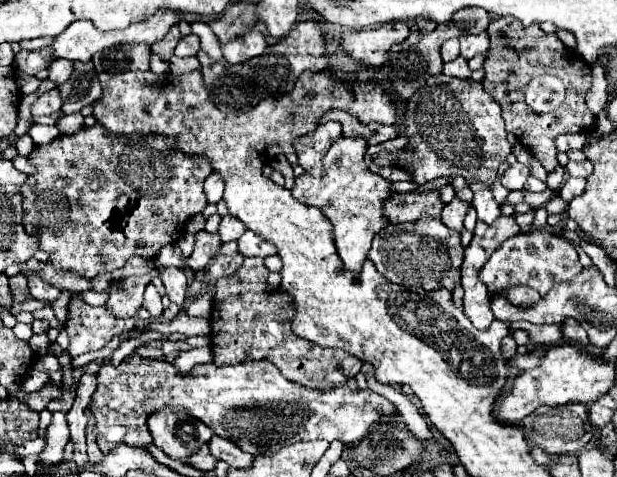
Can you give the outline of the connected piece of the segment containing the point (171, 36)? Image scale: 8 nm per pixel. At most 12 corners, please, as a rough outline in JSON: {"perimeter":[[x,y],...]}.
{"perimeter":[[174,25],[168,35],[152,45],[152,53],[168,61],[174,53],[180,31]]}

